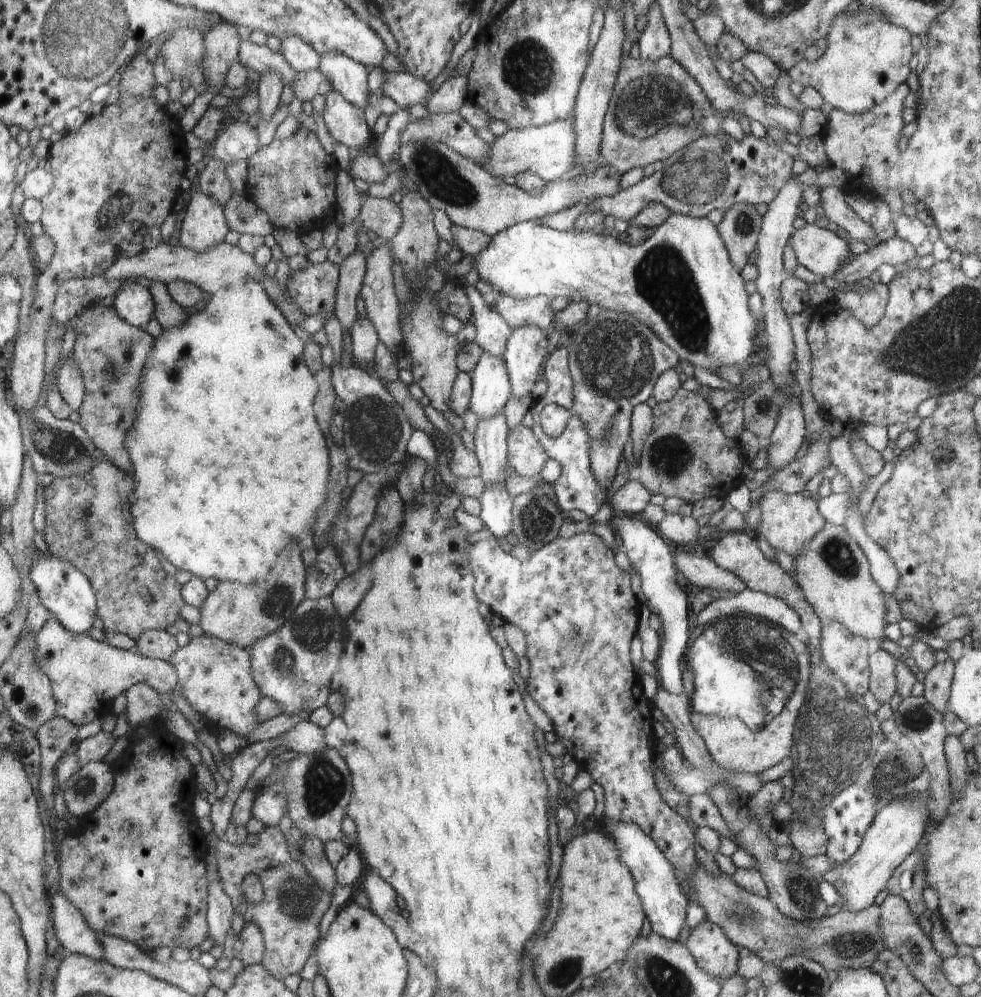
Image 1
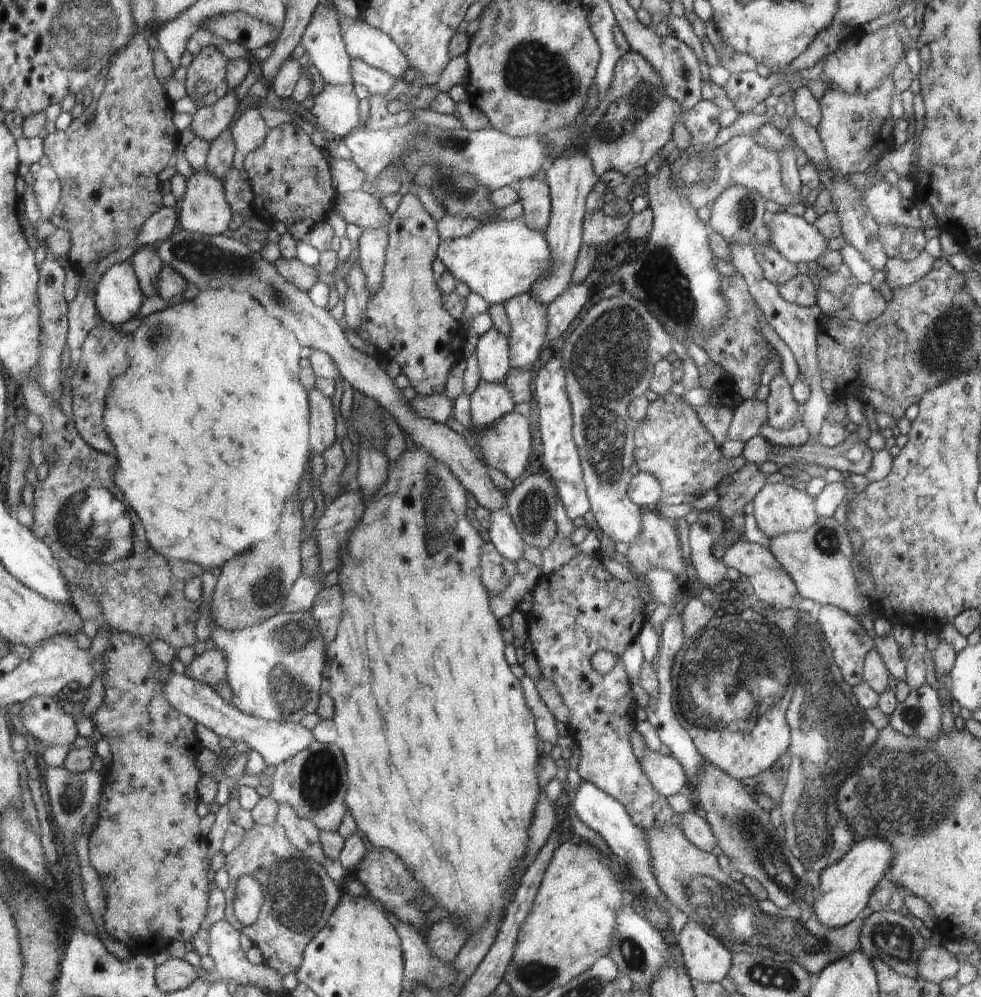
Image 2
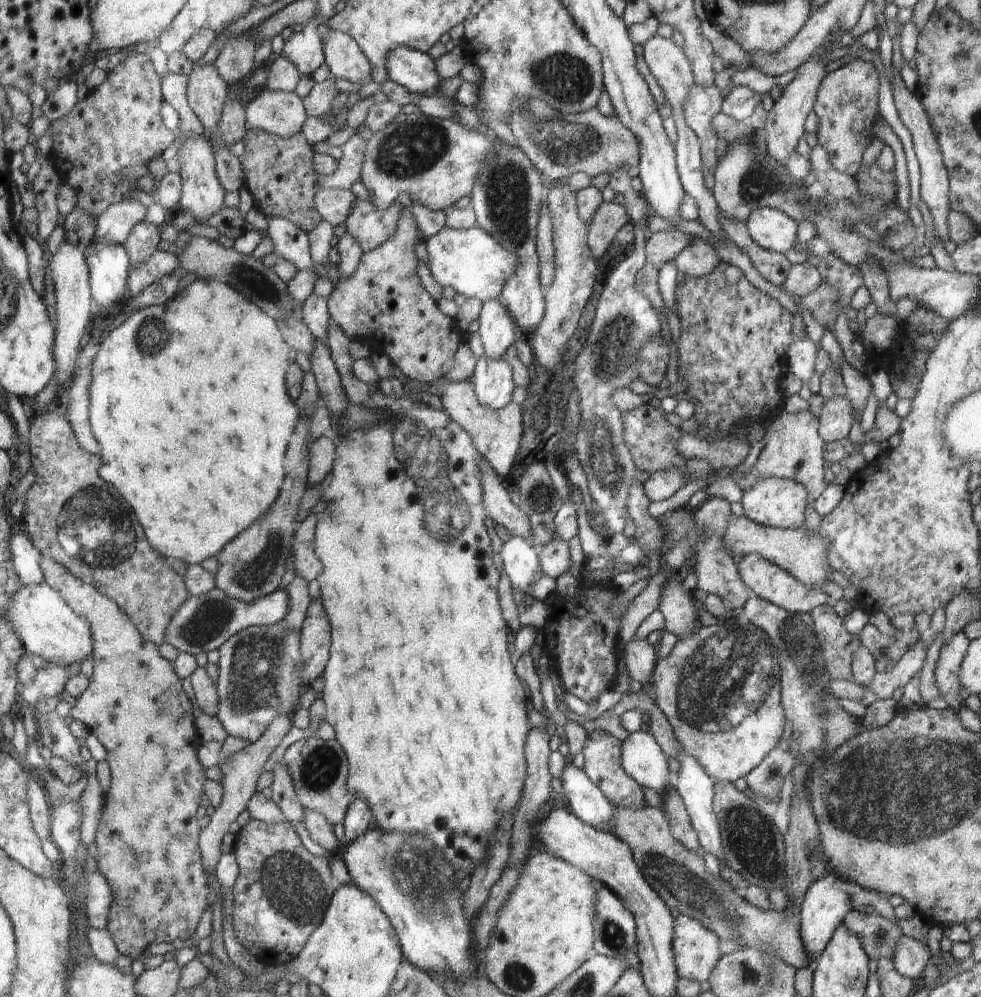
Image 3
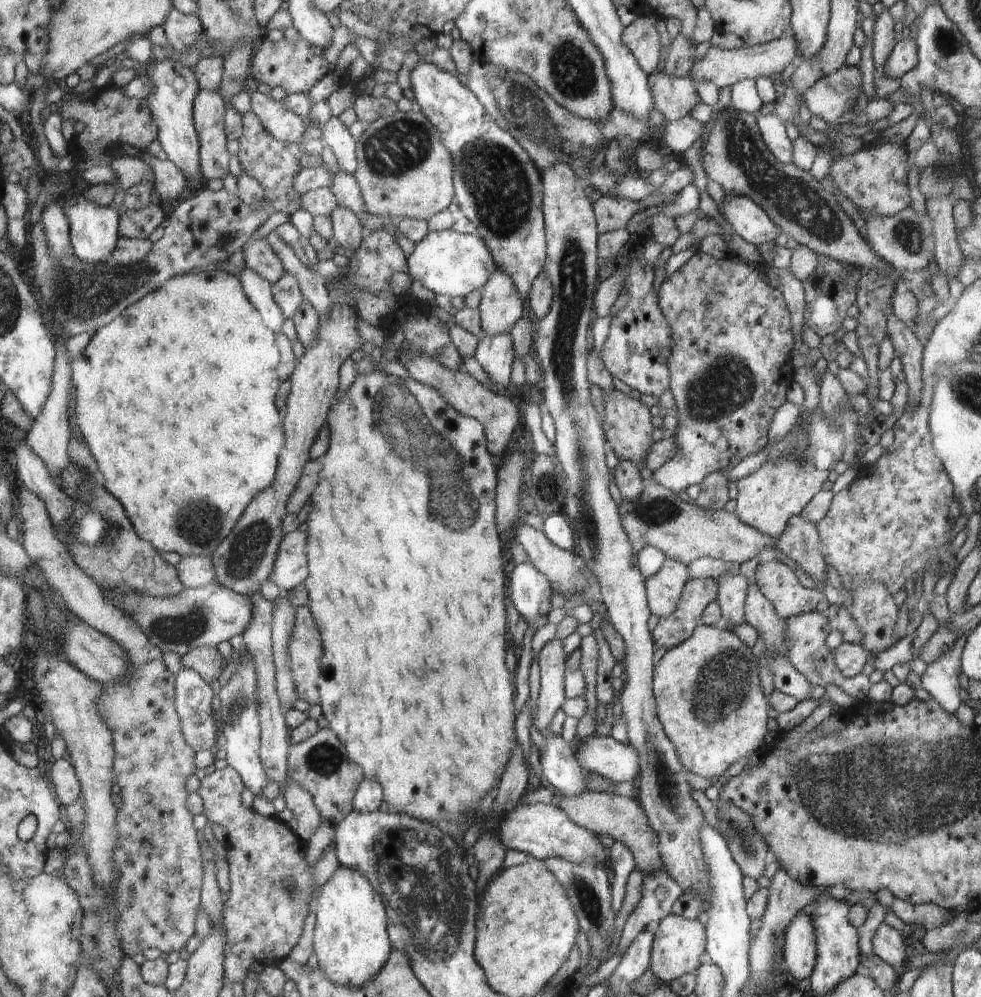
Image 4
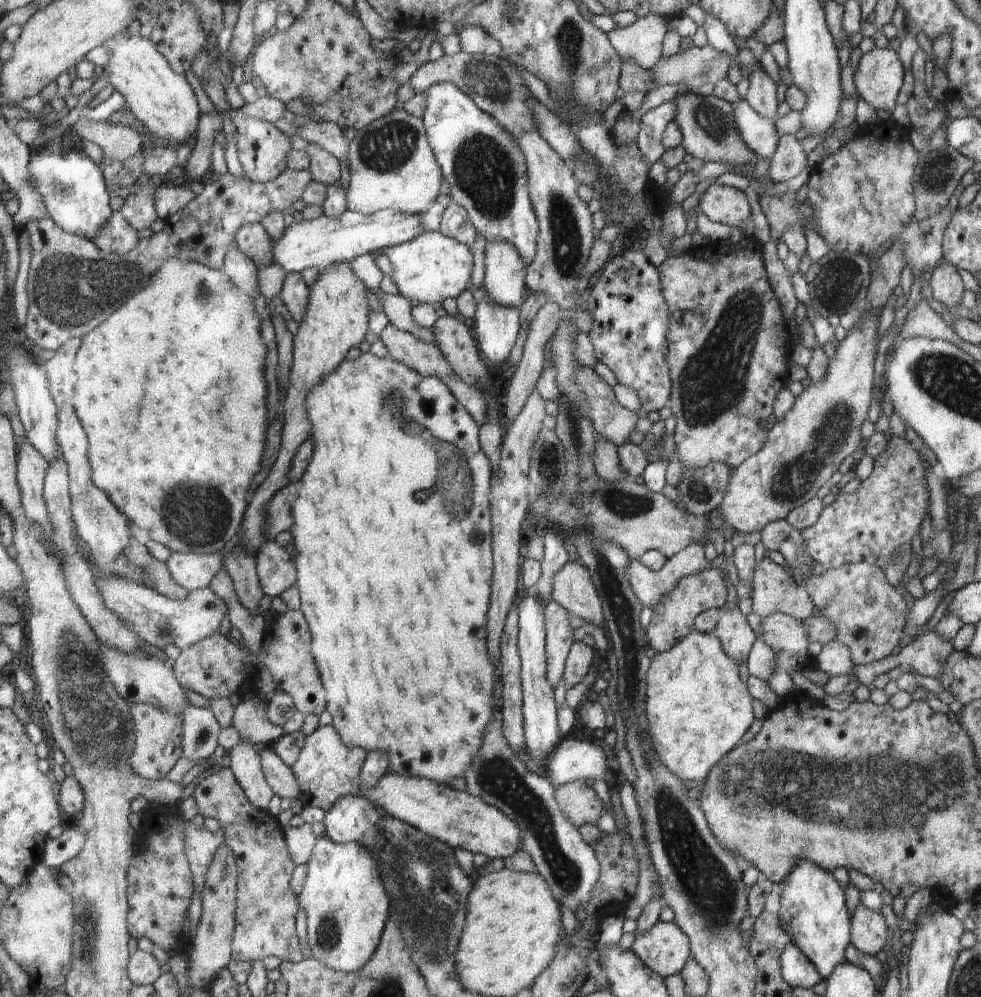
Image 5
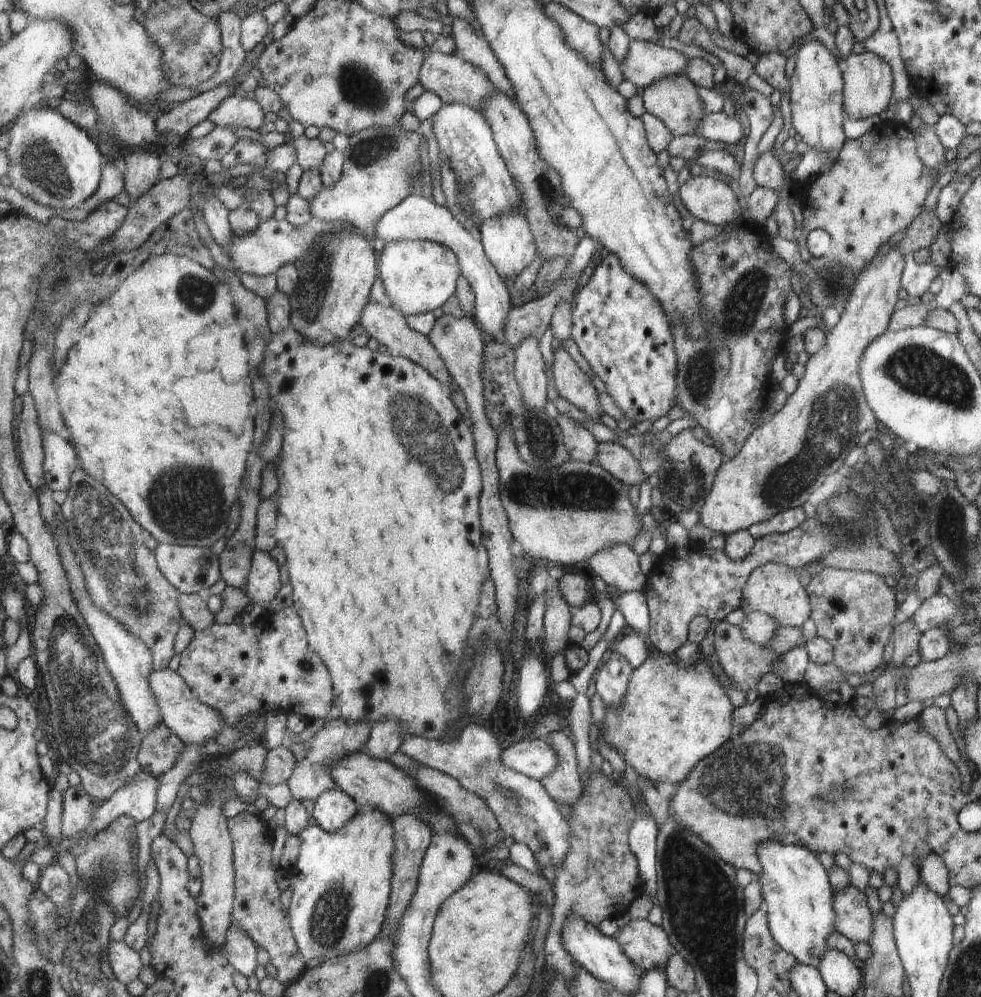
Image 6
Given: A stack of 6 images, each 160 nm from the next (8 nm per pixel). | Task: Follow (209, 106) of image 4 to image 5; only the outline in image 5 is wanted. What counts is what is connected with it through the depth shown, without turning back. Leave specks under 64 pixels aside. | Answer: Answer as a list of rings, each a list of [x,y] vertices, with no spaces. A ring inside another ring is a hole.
[[[220,111],[219,114],[218,118],[205,115],[201,118],[194,150],[185,164],[190,178],[181,181],[185,185],[189,180],[202,180],[208,174],[208,170],[212,171],[212,150],[214,150],[214,142],[216,142],[216,132],[222,131]]]

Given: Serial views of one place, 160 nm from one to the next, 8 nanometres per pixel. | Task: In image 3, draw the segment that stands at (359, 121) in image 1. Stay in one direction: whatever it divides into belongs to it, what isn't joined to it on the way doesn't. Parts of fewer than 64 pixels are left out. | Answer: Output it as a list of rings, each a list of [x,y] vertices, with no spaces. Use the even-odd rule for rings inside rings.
[[[330,77],[329,80],[316,83],[310,90],[310,94],[302,99],[307,117],[328,120],[332,117],[332,106],[334,99],[340,94],[336,87],[335,79]]]

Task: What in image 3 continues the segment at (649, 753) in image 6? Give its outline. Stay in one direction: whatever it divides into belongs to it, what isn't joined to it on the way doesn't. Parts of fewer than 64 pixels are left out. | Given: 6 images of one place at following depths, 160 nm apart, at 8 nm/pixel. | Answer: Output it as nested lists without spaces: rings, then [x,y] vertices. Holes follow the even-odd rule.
[[[741,618],[738,620],[719,620],[715,627],[706,628],[704,626],[692,634],[686,634],[682,640],[678,640],[674,650],[668,656],[658,657],[650,685],[654,686],[658,708],[666,715],[674,731],[676,741],[680,742],[682,748],[700,762],[704,772],[716,782],[729,781],[734,783],[739,778],[746,778],[746,774],[750,774],[764,760],[764,756],[776,746],[776,742],[782,738],[784,704],[780,702],[780,682],[782,683],[782,668],[781,663],[778,662],[778,654],[774,651],[774,642],[770,642],[770,636],[766,635],[760,626],[754,626],[754,622]]]

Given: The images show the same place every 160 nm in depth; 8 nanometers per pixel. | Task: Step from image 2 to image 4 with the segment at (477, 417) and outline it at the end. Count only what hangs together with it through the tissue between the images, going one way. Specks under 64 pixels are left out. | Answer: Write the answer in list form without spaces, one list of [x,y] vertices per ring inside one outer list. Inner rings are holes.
[[[509,332],[486,334],[478,345],[475,358],[482,365],[493,384],[499,388],[513,386],[511,383],[514,346]]]

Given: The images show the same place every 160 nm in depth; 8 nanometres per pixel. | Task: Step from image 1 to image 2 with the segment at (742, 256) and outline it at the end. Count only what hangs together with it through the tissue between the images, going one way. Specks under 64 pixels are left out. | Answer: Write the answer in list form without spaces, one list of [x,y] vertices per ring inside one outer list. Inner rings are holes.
[[[741,184],[728,185],[709,206],[708,227],[723,236],[728,244],[748,245],[750,240],[754,238],[754,232],[764,226],[765,218],[768,215],[766,201],[757,190],[747,189]]]

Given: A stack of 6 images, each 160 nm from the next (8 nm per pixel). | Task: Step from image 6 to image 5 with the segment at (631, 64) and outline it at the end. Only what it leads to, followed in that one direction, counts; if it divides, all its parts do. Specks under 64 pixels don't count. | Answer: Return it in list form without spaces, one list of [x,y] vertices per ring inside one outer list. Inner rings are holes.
[[[694,44],[680,49],[670,57],[660,57],[649,71],[656,87],[666,84],[683,84],[700,88],[727,76],[731,56],[713,46],[696,47]]]

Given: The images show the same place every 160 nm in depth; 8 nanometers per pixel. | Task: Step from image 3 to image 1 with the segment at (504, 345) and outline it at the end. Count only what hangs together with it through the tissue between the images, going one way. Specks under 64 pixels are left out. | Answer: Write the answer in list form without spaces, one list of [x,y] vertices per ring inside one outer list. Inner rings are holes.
[[[483,352],[470,376],[472,390],[469,408],[476,416],[488,418],[503,412],[504,405],[512,394],[505,359]]]

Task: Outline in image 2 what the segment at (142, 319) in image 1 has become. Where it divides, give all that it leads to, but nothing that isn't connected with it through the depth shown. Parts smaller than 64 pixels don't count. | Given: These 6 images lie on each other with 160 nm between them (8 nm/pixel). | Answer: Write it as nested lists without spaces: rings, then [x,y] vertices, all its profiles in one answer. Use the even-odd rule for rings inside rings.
[[[128,261],[113,264],[101,276],[96,289],[99,314],[114,325],[136,317],[146,299],[137,270]]]

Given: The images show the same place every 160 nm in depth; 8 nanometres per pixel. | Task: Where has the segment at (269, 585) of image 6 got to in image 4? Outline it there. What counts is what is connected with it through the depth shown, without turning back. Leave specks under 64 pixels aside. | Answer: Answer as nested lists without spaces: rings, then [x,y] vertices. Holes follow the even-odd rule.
[[[300,530],[290,531],[280,546],[271,581],[283,592],[290,592],[304,583],[308,576],[308,558],[306,558],[306,534]]]

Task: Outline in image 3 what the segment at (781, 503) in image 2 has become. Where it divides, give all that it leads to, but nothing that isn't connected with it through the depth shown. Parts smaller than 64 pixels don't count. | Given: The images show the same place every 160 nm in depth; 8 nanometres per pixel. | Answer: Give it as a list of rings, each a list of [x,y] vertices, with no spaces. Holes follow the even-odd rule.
[[[776,477],[760,478],[752,490],[742,496],[744,516],[762,526],[780,529],[798,529],[805,526],[808,494],[802,484],[789,479]]]

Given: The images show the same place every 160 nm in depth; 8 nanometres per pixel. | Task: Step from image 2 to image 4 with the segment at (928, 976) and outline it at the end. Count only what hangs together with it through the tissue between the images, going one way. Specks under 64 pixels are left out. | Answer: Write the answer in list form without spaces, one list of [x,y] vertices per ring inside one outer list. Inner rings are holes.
[[[887,923],[879,924],[871,943],[876,956],[886,961],[892,968],[898,970],[901,966],[906,966],[908,941],[904,940],[900,933]]]

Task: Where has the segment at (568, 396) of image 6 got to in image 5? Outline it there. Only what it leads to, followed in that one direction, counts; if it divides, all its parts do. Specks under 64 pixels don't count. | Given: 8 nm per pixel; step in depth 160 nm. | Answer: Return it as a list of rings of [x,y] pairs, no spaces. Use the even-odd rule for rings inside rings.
[[[580,364],[577,385],[588,396],[594,430],[616,446],[630,441],[630,432],[635,429],[638,420],[636,412],[620,406],[610,385],[590,367]]]

